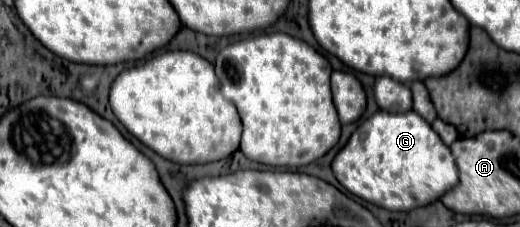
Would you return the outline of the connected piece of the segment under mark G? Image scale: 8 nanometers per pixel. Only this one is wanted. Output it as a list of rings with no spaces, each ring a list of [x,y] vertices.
[[[386,111],[374,113],[336,155],[332,171],[350,193],[390,211],[410,211],[430,205],[458,183],[450,147],[414,111],[400,115]]]

